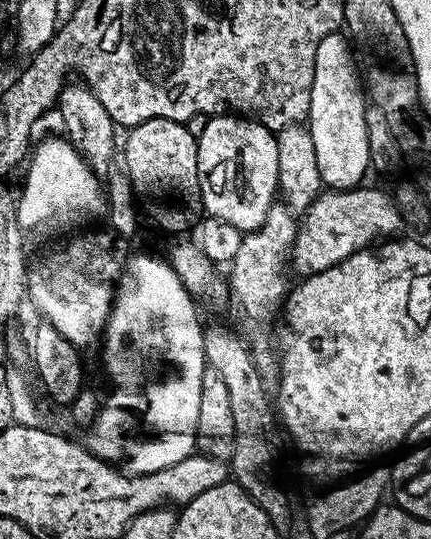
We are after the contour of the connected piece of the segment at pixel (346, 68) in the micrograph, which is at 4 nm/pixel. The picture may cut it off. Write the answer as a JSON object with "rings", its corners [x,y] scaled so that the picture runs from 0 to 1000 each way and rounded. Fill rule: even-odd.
{"rings":[[[791,59],[740,78],[731,98],[715,237],[729,260],[745,338],[768,353],[814,353],[856,319],[856,250],[849,247],[849,173],[810,71]]]}

